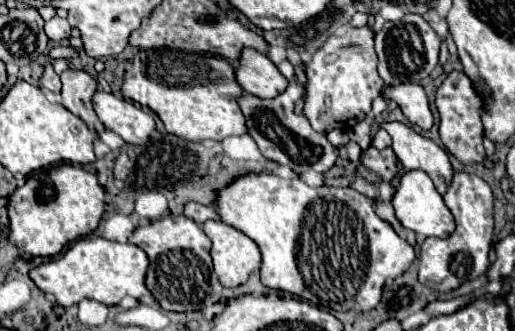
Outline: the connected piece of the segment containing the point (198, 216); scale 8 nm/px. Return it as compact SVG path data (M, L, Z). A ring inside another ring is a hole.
M189 202L189 204L185 204L185 208L183 208L183 214L187 216L187 218L191 218L191 220L195 220L197 224L203 224L205 220L219 220L219 214L215 212L215 208L211 208L211 206L203 206L203 204L197 204L197 202Z

